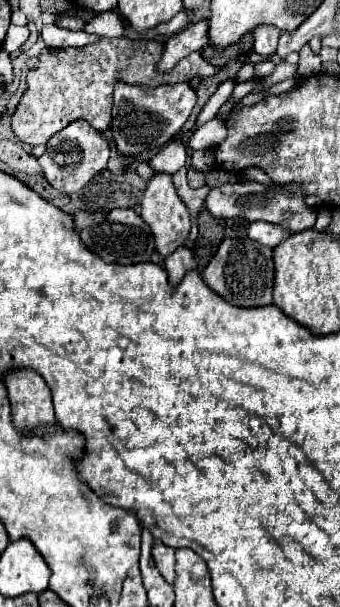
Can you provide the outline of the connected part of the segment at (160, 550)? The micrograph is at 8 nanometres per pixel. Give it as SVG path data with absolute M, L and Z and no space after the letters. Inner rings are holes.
M154 542L152 556L154 556L154 562L156 562L160 574L170 584L174 584L174 550L172 548L166 548L162 542Z

